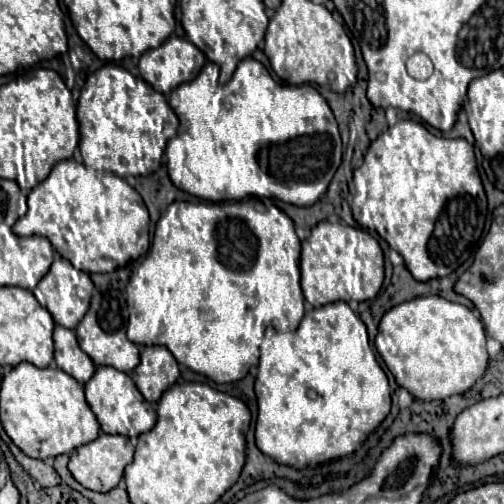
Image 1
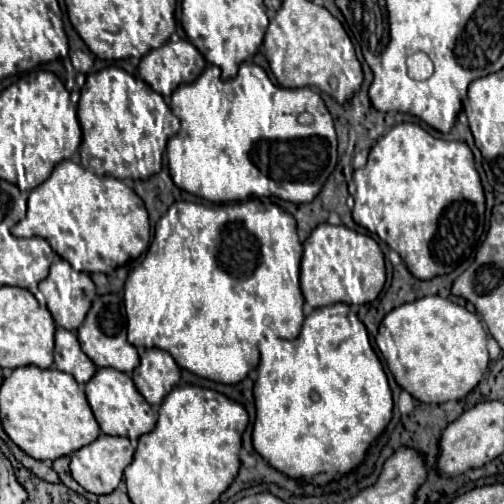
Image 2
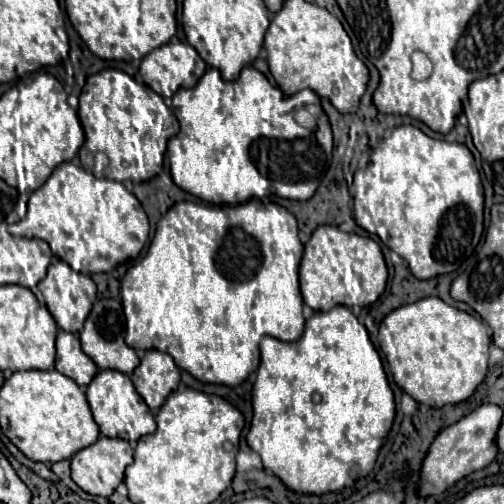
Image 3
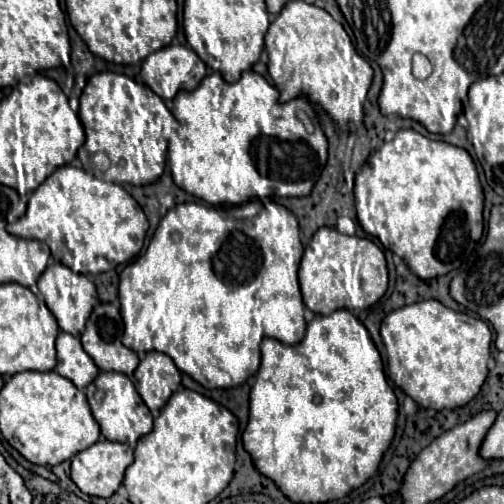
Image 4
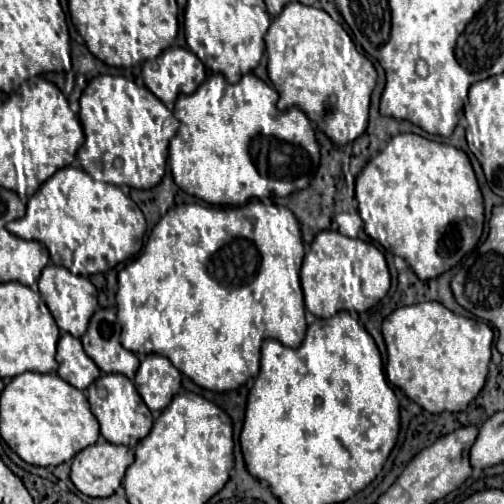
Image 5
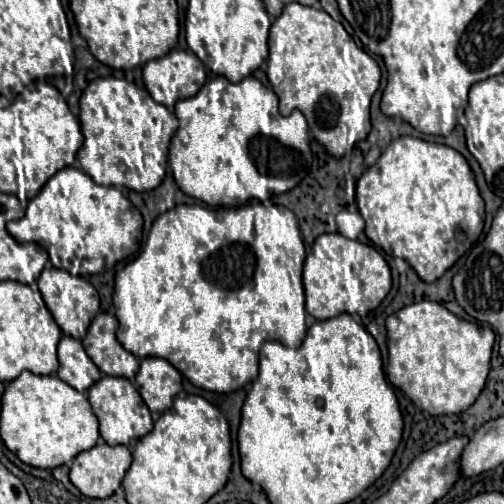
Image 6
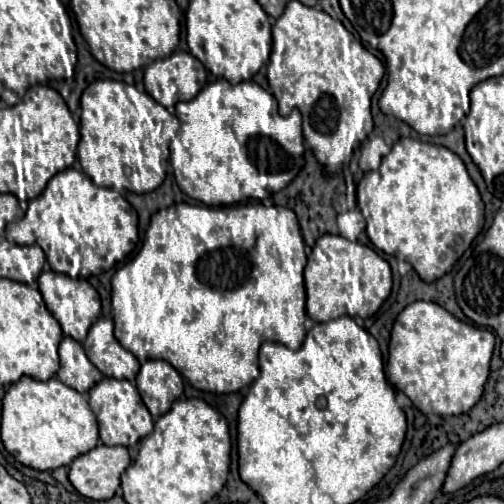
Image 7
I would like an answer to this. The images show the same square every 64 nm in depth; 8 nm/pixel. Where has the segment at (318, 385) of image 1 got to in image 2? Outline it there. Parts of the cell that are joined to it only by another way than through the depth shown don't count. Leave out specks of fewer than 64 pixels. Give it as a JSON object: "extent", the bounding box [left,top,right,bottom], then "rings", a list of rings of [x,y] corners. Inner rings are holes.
{"extent":[252,304,392,486],"rings":[[[332,304],[316,308],[310,316],[306,316],[298,338],[264,338],[260,340],[260,354],[258,378],[254,384],[258,416],[252,432],[256,452],[276,470],[292,478],[304,478],[304,482],[312,486],[326,484],[356,468],[364,460],[366,450],[380,436],[378,428],[384,430],[390,422],[392,392],[386,372],[370,346],[366,326],[358,320],[350,306]]]}

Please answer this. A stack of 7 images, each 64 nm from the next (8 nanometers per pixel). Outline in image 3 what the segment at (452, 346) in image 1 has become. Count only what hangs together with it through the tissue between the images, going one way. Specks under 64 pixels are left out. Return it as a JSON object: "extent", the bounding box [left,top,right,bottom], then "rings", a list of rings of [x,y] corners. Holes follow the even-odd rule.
{"extent":[380,296,490,406],"rings":[[[438,296],[392,310],[380,324],[380,350],[384,352],[394,382],[416,402],[444,406],[464,402],[474,394],[488,370],[490,336],[486,324],[464,310],[448,306]]]}

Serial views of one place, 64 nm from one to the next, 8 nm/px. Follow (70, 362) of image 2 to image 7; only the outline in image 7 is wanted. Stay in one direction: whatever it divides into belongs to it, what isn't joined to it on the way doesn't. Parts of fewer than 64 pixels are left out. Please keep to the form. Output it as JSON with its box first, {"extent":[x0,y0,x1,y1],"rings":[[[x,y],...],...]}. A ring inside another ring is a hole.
{"extent":[56,336,102,394],"rings":[[[66,336],[60,342],[58,354],[60,354],[60,370],[56,376],[66,386],[86,394],[92,388],[92,384],[98,384],[102,380],[100,370],[88,360],[84,346],[80,342],[72,340],[70,336]]]}

